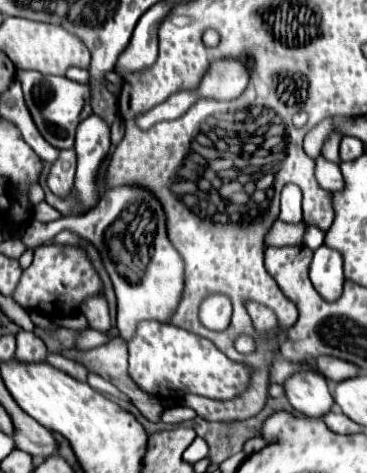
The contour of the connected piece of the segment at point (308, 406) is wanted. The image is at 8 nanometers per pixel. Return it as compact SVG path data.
M314 371L292 375L290 379L286 379L284 389L294 411L308 417L324 417L334 405L328 381Z

